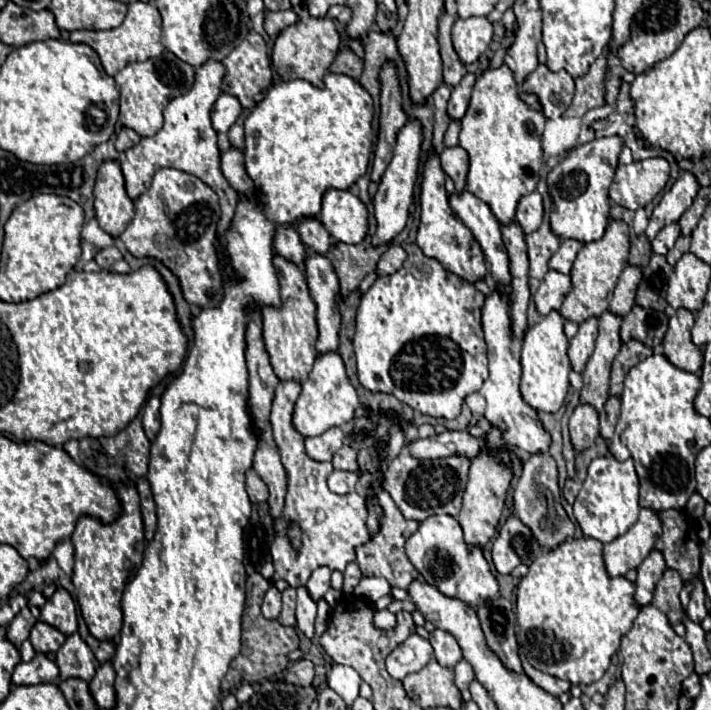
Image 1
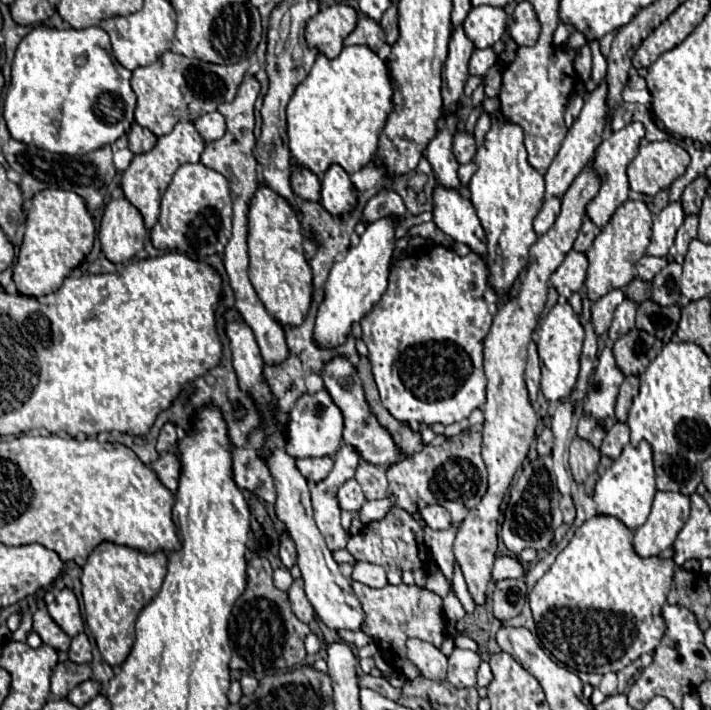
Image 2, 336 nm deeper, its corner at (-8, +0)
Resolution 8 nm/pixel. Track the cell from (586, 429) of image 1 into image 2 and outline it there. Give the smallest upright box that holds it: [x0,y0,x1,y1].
[569,437,599,485]

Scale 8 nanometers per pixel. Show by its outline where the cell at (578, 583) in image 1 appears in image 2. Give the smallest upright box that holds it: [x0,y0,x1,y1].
[529,515,677,671]

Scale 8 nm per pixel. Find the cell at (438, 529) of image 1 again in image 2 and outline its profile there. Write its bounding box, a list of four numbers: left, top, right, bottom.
[421,505,451,529]

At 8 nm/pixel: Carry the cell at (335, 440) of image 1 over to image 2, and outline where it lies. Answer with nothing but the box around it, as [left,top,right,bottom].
[295,457,333,483]

